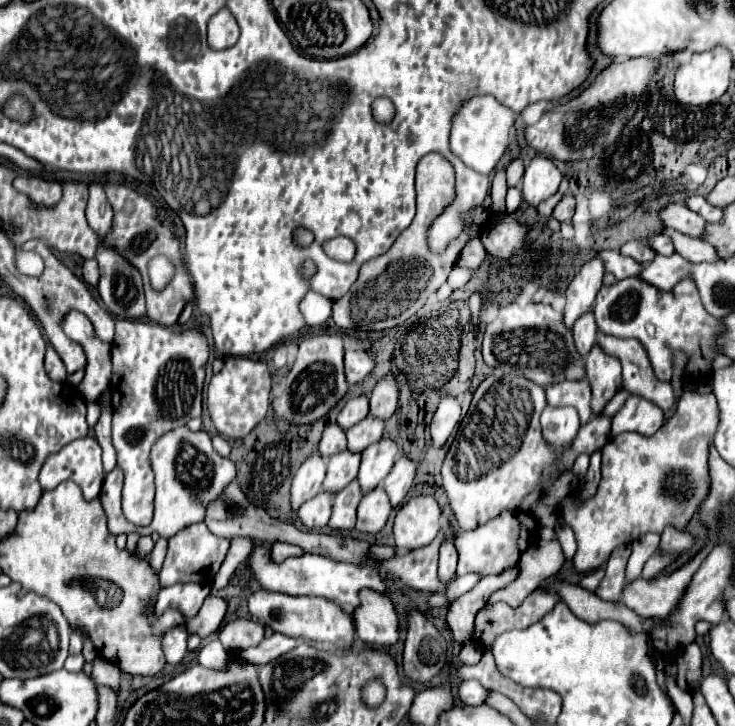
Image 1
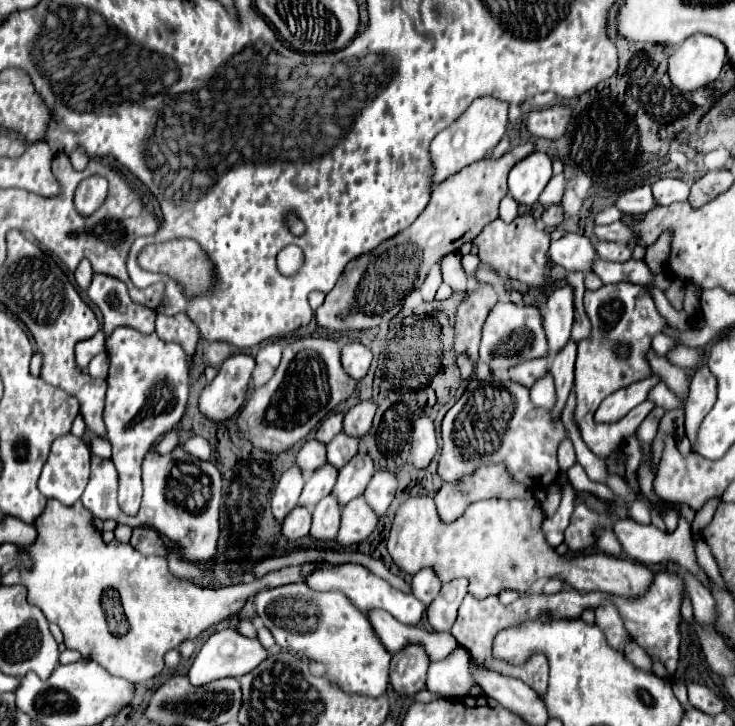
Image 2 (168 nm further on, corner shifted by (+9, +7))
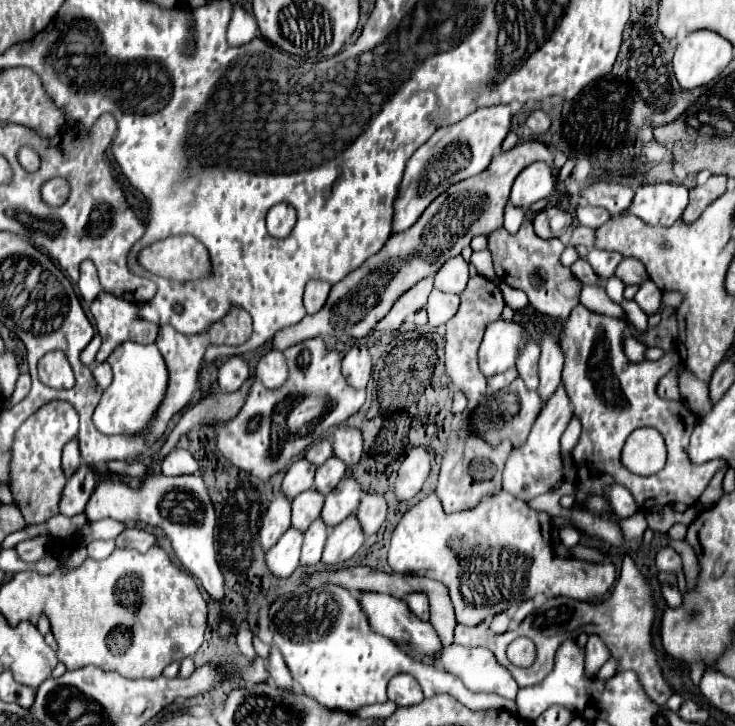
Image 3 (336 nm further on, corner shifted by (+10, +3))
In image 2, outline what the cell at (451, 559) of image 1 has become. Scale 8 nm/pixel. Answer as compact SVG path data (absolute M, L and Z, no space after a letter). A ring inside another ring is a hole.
M421 569L417 575L413 575L411 579L411 593L425 605L429 607L429 603L437 597L437 591L441 589L441 581L437 579L437 575L433 575L433 571L429 569Z

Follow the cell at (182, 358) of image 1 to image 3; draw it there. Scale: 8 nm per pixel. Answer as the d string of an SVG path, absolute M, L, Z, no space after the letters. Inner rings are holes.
M124 341L112 351L108 363L114 371L114 379L112 385L104 389L102 399L94 411L94 425L104 435L144 435L154 423L168 389L166 361L156 343L138 345L132 341Z

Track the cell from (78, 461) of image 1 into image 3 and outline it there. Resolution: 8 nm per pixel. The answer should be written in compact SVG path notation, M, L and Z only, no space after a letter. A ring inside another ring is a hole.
M80 463L76 473L66 481L60 497L60 513L66 517L74 517L84 511L94 485L96 485L96 475L90 471L92 467L86 463Z

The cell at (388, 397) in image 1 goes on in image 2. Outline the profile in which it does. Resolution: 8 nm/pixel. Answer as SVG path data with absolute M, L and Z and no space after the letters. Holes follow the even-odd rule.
M373 401L357 403L343 415L343 433L349 437L363 437L371 429L373 415L375 415Z

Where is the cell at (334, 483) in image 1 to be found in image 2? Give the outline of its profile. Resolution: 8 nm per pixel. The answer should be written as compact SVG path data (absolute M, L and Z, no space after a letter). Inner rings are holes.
M323 465L319 471L315 471L307 479L307 483L305 483L305 487L303 487L301 495L299 495L297 505L313 509L325 495L329 495L333 491L335 481L337 481L337 471L333 471L333 467Z

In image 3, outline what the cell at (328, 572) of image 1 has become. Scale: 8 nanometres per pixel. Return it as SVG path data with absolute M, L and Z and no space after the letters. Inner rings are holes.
M362 591L358 601L360 601L360 607L364 609L364 613L366 613L366 617L368 617L370 627L372 627L376 633L382 633L382 635L386 635L388 639L394 639L394 641L398 641L398 643L402 643L402 645L406 645L406 643L412 645L412 649L414 649L414 651L410 653L412 659L424 661L424 659L434 657L434 655L440 651L442 643L440 643L440 639L438 639L434 627L432 627L430 623L426 623L426 621L416 619L416 615L412 615L412 611L408 611L408 605L404 603L404 599L396 599L396 597L392 597L392 595L374 593L374 591Z

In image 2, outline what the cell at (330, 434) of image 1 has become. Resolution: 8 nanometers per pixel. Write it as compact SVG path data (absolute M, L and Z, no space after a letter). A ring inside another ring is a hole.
M315 439L307 441L297 453L297 467L303 471L303 477L311 477L321 465L325 465L325 447Z

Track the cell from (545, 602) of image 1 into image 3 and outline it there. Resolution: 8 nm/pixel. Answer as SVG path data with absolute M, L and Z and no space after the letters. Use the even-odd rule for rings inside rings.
M624 557L622 567L624 567L624 573L620 573L620 579L618 579L614 591L604 601L590 603L590 601L576 601L576 599L568 599L568 597L552 597L546 603L542 603L536 611L532 611L518 625L518 629L506 631L506 633L492 633L488 621L478 623L476 627L462 627L462 623L458 623L454 629L454 643L490 649L496 655L498 663L502 663L512 673L512 677L516 679L516 683L520 687L532 687L532 685L540 683L552 671L554 653L562 641L576 639L576 635L580 635L582 631L588 635L598 633L604 639L604 643L608 645L610 653L620 661L618 671L624 671L624 669L636 671L640 677L640 683L642 683L644 691L650 695L650 699L658 705L666 705L666 701L670 699L670 695L674 691L672 691L672 685L662 675L662 669L658 665L658 651L656 651L654 639L652 639L652 625L656 619L654 589L650 585L648 577L638 571L638 567L634 565L634 561L630 557ZM518 637L528 637L536 645L536 659L534 659L532 667L528 667L528 669L508 663L508 657L506 657L506 647Z

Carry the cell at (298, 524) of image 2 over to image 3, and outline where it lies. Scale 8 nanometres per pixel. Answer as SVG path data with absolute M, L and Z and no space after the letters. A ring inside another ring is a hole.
M290 527L274 547L268 549L266 553L266 563L268 569L276 575L276 577L288 577L292 575L292 571L298 567L300 563L300 547L302 547L302 539L304 533L296 531L294 527Z

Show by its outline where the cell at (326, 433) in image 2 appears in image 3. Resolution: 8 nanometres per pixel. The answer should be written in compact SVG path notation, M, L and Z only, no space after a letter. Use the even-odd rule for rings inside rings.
M320 439L306 451L306 459L312 461L314 465L322 465L332 453L334 453L332 451L332 443L328 439Z

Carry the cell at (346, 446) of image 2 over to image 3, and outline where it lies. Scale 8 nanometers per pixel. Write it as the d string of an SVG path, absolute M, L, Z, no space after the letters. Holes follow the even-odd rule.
M332 455L330 459L328 459L328 463L324 463L324 467L318 467L316 469L316 479L314 479L314 487L320 491L320 493L330 493L336 485L338 485L338 481L344 477L344 473L346 473L346 465L344 465L344 461L340 461L340 459L336 459L336 455Z

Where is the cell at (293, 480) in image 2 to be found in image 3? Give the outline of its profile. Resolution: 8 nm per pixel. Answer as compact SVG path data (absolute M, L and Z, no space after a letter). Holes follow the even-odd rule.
M280 493L270 503L262 521L262 529L260 529L262 549L268 551L284 535L288 527L290 527L290 499L284 493Z

